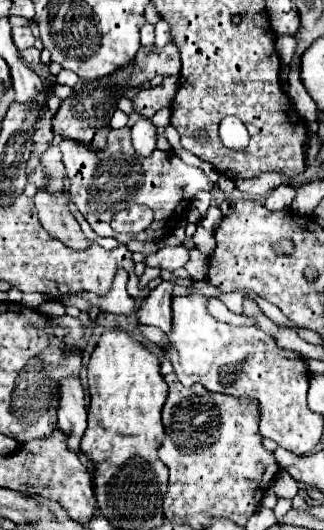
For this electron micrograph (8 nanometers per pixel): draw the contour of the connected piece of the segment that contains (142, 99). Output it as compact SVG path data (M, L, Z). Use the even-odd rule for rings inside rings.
M167 75L167 77L163 77L163 83L157 87L141 87L137 91L137 95L133 97L135 113L139 113L143 117L151 117L157 109L169 107L175 97L177 85L179 85L179 77Z

